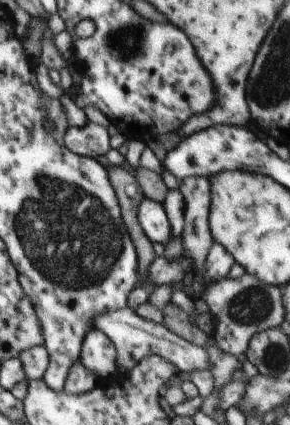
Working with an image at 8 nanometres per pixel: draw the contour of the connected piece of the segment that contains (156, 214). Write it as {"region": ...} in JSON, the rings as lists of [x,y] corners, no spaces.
{"region":[[[144,197],[138,205],[138,220],[152,243],[167,245],[172,239],[172,227],[163,204]]]}

